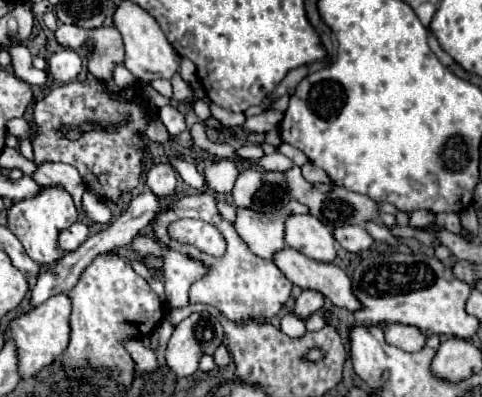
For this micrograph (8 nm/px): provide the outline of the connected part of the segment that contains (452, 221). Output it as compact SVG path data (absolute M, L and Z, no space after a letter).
M439 213L435 215L435 223L442 228L447 228L449 231L459 234L462 225L457 213Z

